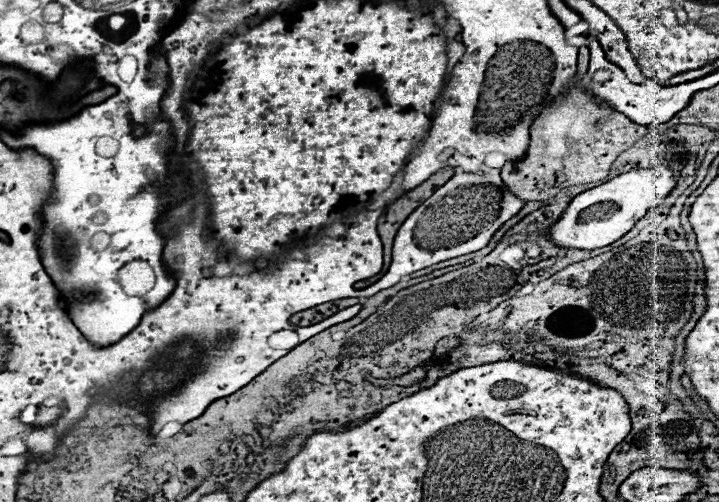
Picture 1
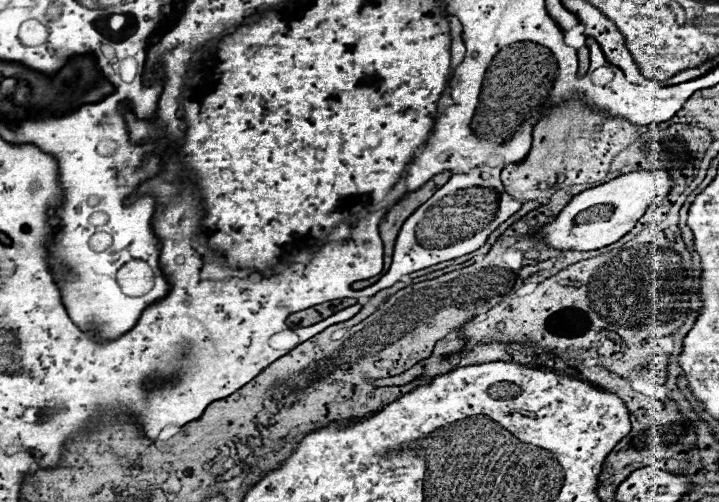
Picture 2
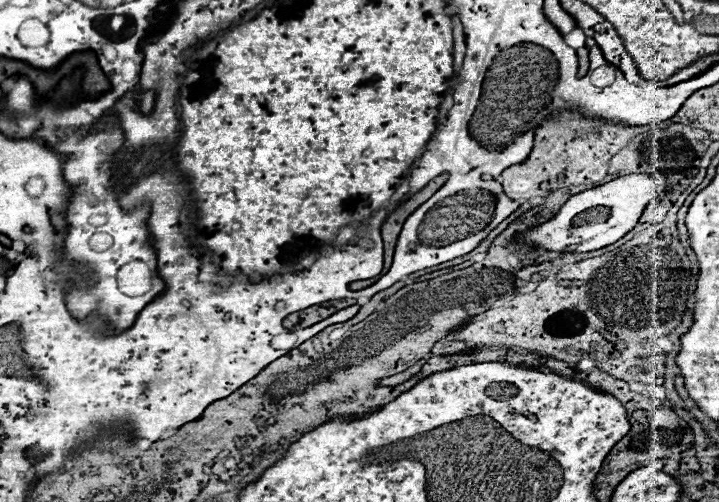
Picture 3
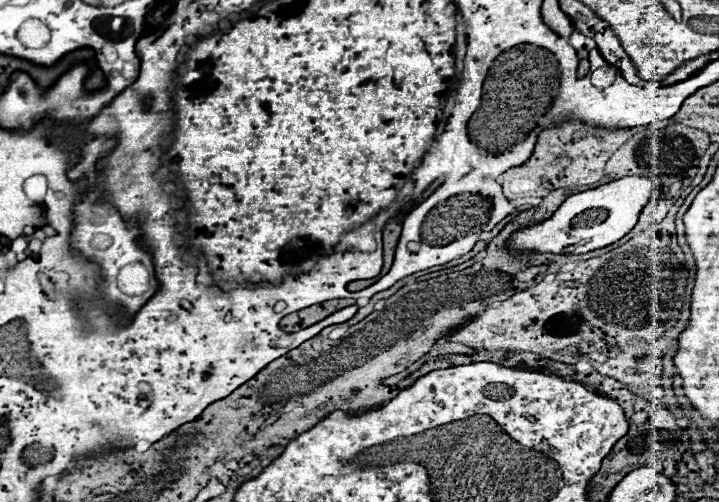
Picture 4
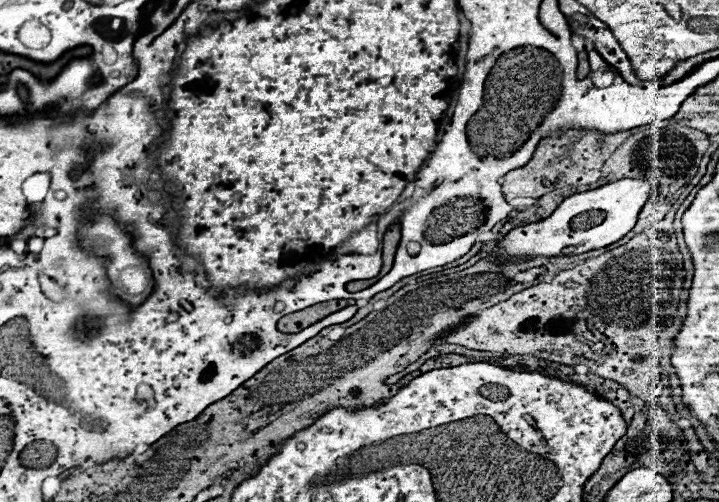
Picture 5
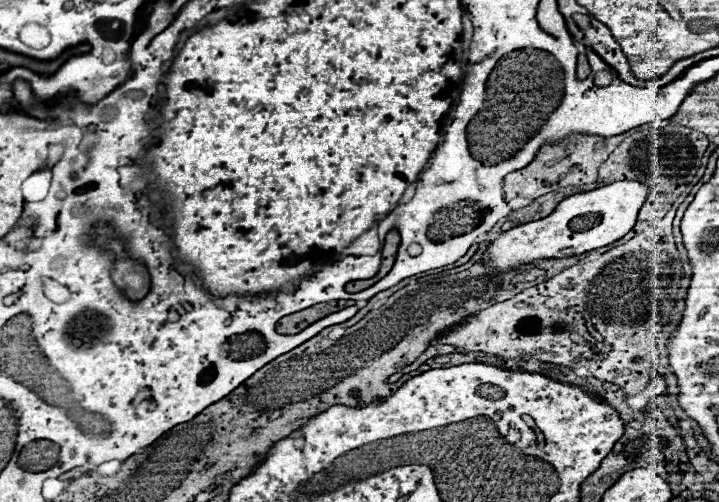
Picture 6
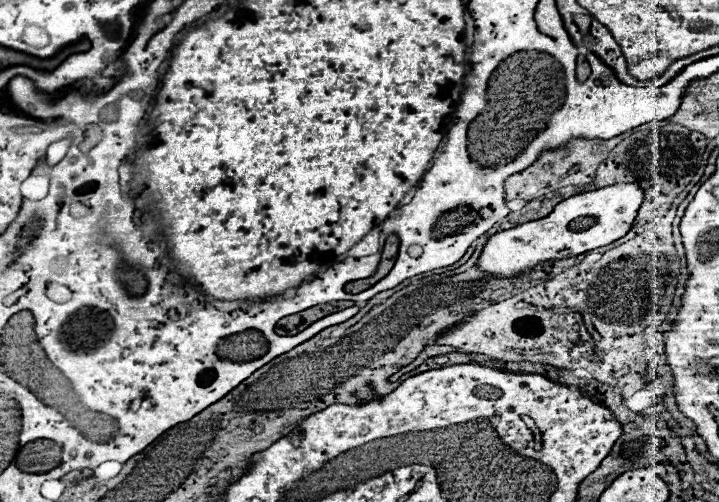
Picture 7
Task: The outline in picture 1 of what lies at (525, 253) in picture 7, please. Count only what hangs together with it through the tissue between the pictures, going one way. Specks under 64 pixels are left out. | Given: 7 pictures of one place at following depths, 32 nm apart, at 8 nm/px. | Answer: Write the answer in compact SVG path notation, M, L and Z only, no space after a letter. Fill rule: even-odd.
M664 164L654 166L654 168L634 168L630 172L624 172L596 188L590 188L578 196L574 196L574 200L564 210L562 218L550 226L552 240L562 248L580 248L580 250L594 250L594 248L608 246L608 244L616 242L618 238L622 238L640 218L646 216L646 212L652 206L662 204L662 200L672 192L674 186L676 186L676 176ZM600 202L616 202L620 206L620 210L614 216L600 216L600 218L592 216L590 208L594 208Z

